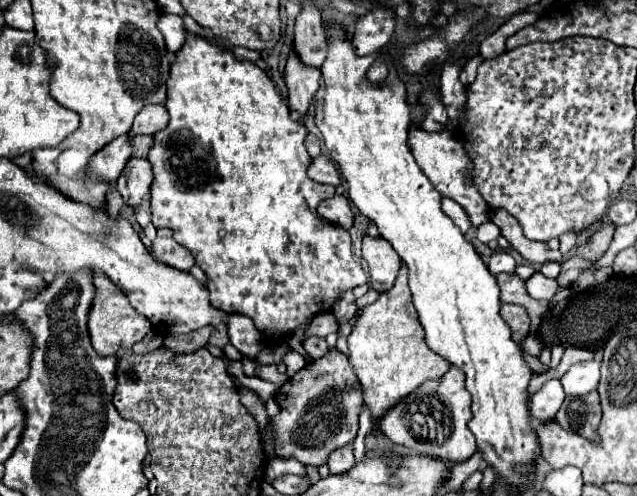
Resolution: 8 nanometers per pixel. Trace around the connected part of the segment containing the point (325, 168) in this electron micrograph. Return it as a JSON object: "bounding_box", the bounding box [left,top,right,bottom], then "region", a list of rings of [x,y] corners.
{"bounding_box":[308,155,340,185],"region":[[[324,155],[312,159],[312,165],[308,167],[308,175],[318,181],[318,183],[328,183],[328,185],[340,185],[340,173],[336,169],[336,165],[326,159]]]}

